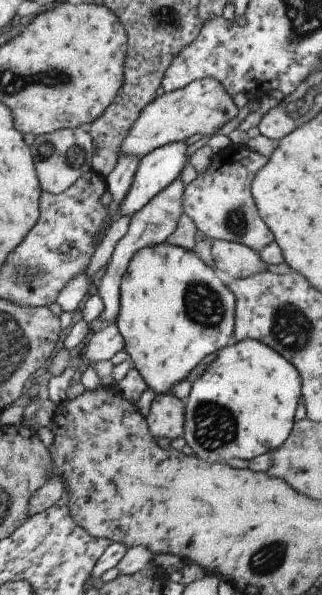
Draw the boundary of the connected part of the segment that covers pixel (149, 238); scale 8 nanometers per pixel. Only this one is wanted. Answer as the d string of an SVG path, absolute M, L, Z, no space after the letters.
M176 177L168 186L164 187L154 198L151 198L138 212L129 219L126 233L116 242L111 257L106 265L106 272L102 272L96 295L100 296L104 304L104 311L96 317L92 325L97 329L114 322L119 311L119 290L121 289L121 278L126 270L128 262L136 254L137 250L145 246L164 243L164 240L176 230L176 222L183 210L181 198L183 197L184 184L180 177Z

